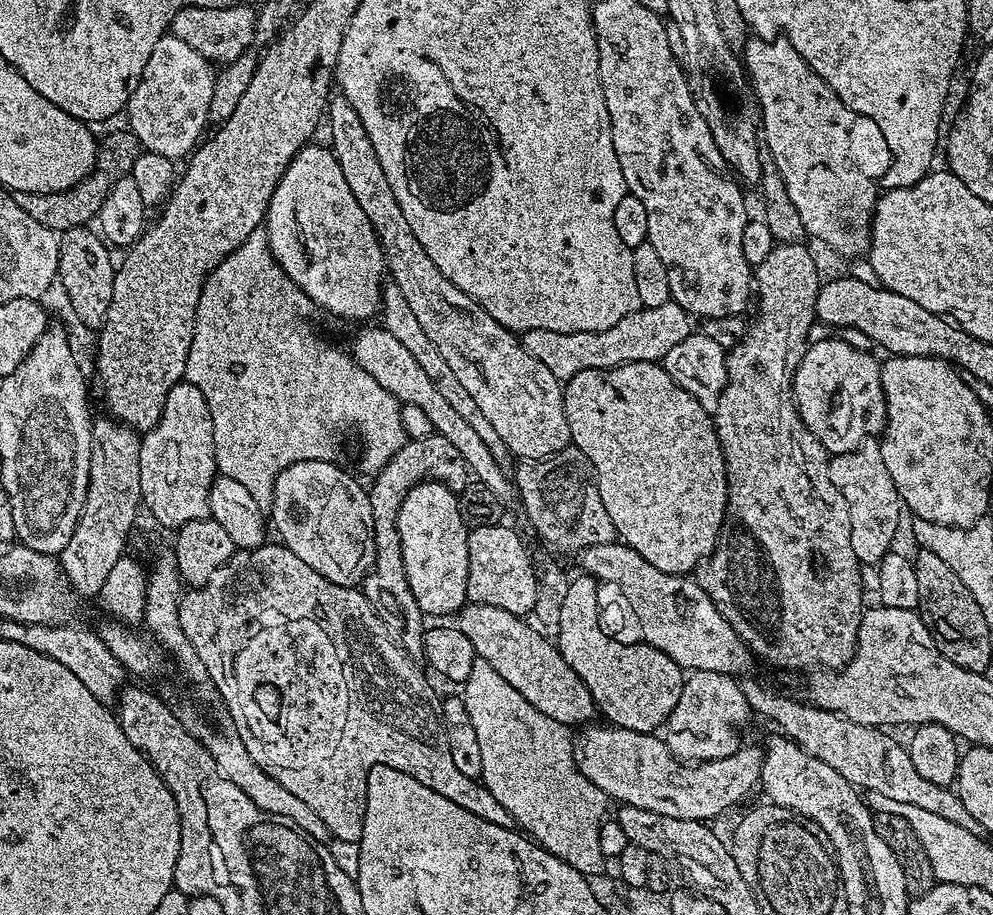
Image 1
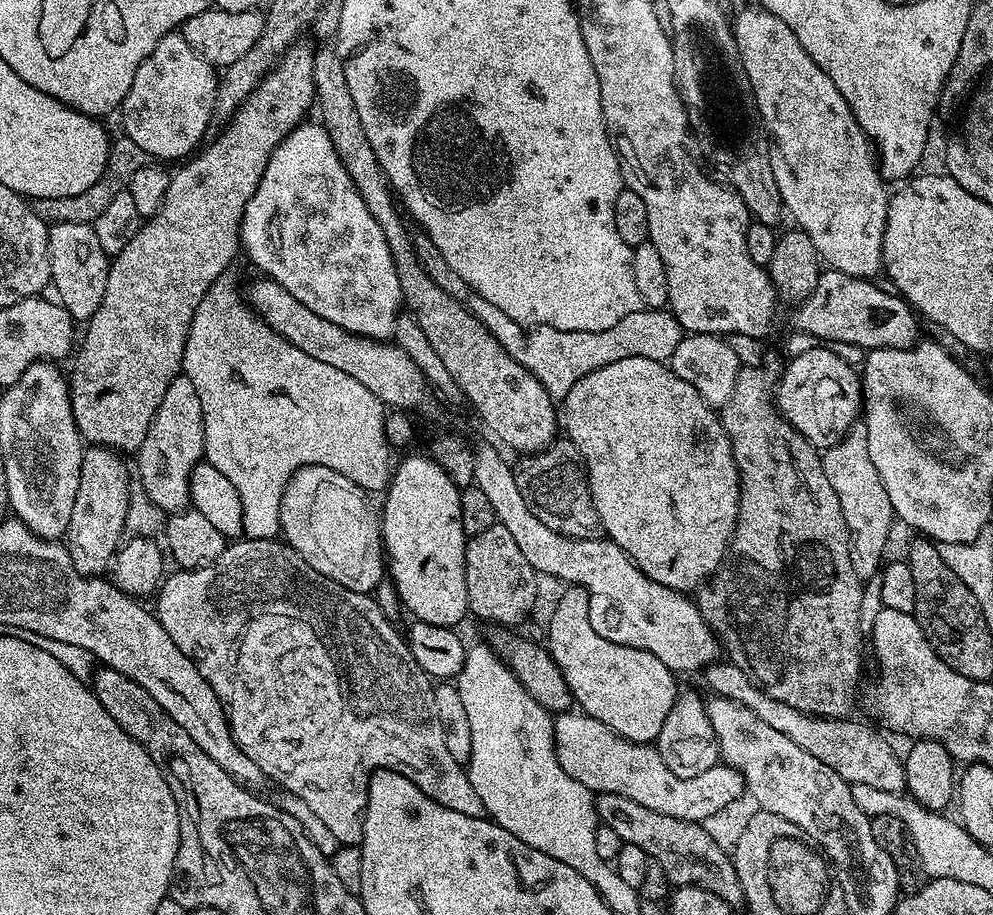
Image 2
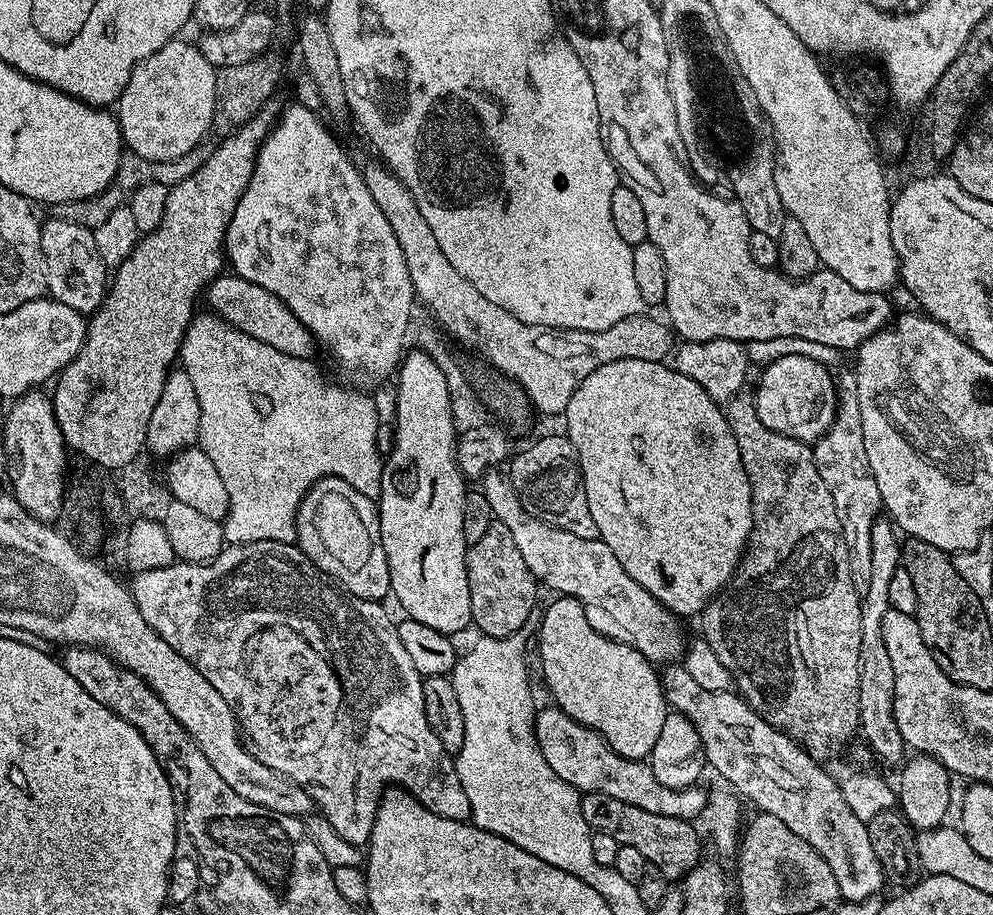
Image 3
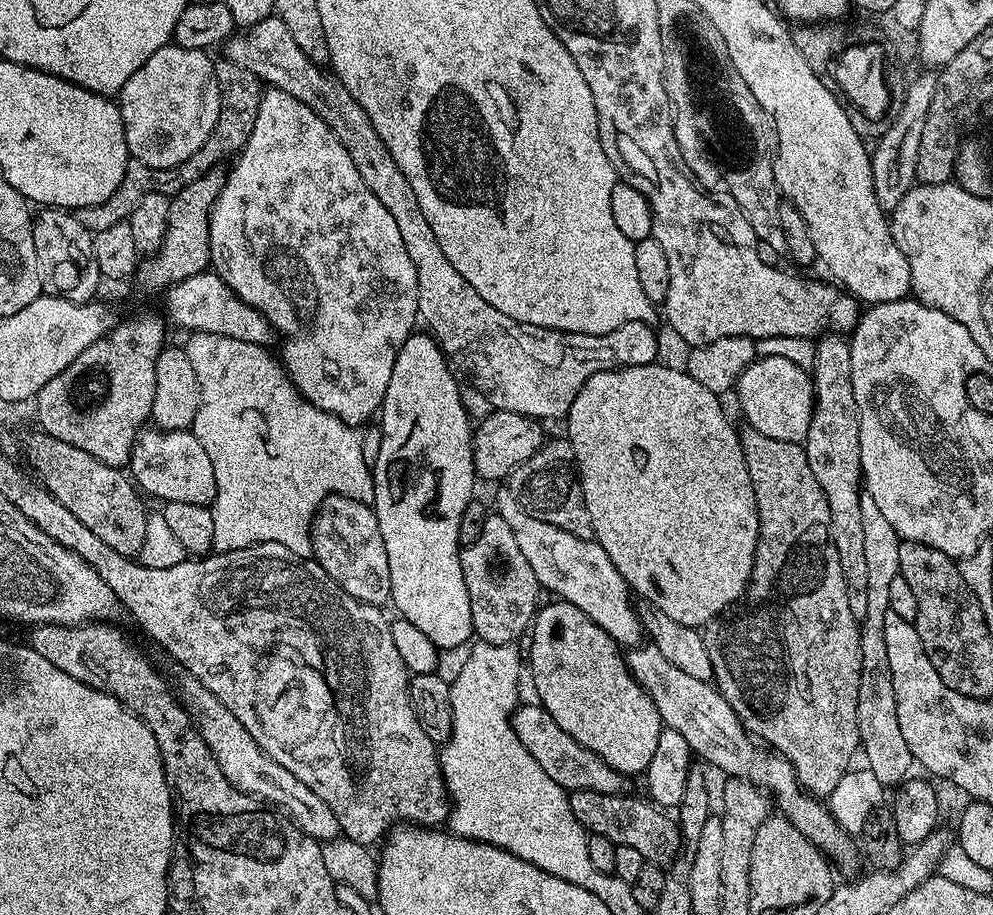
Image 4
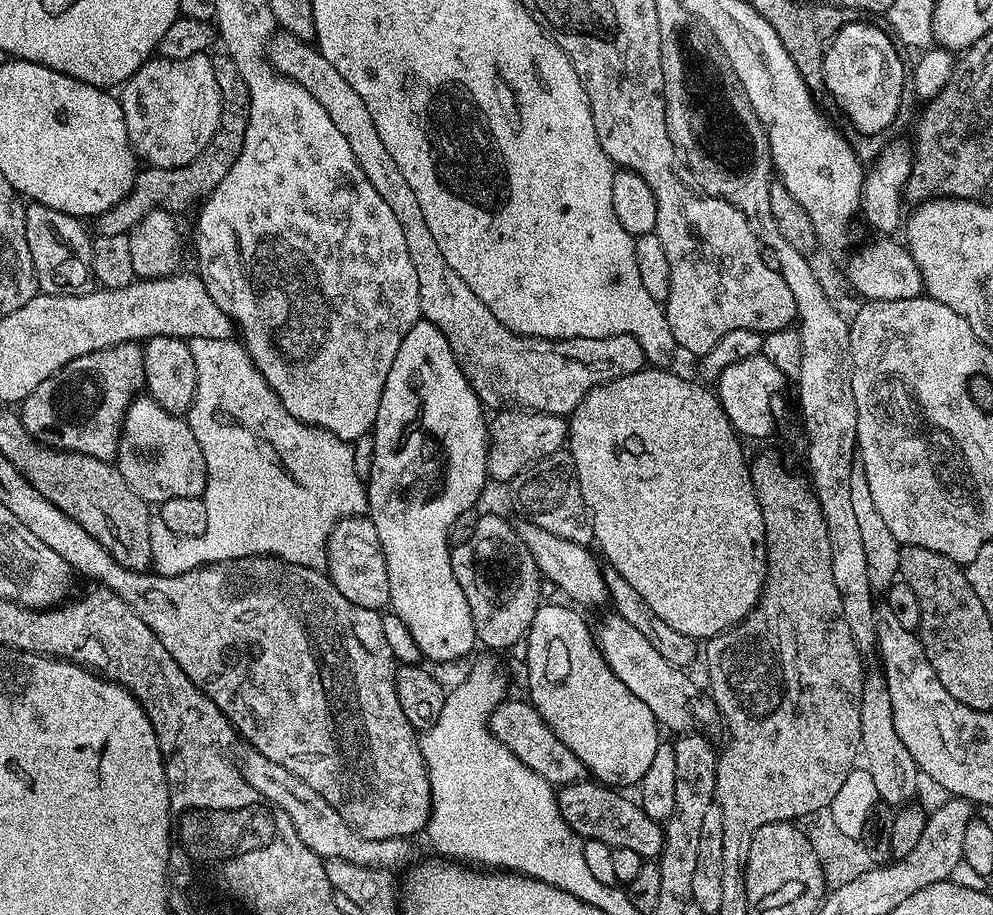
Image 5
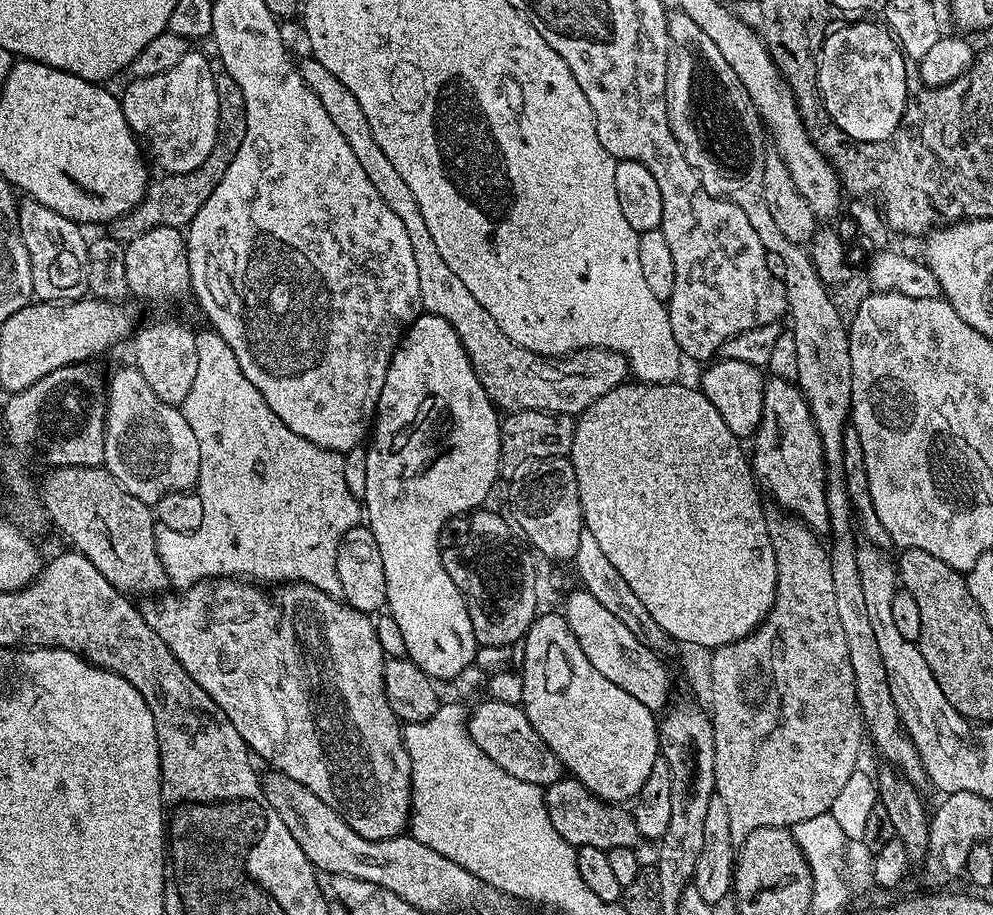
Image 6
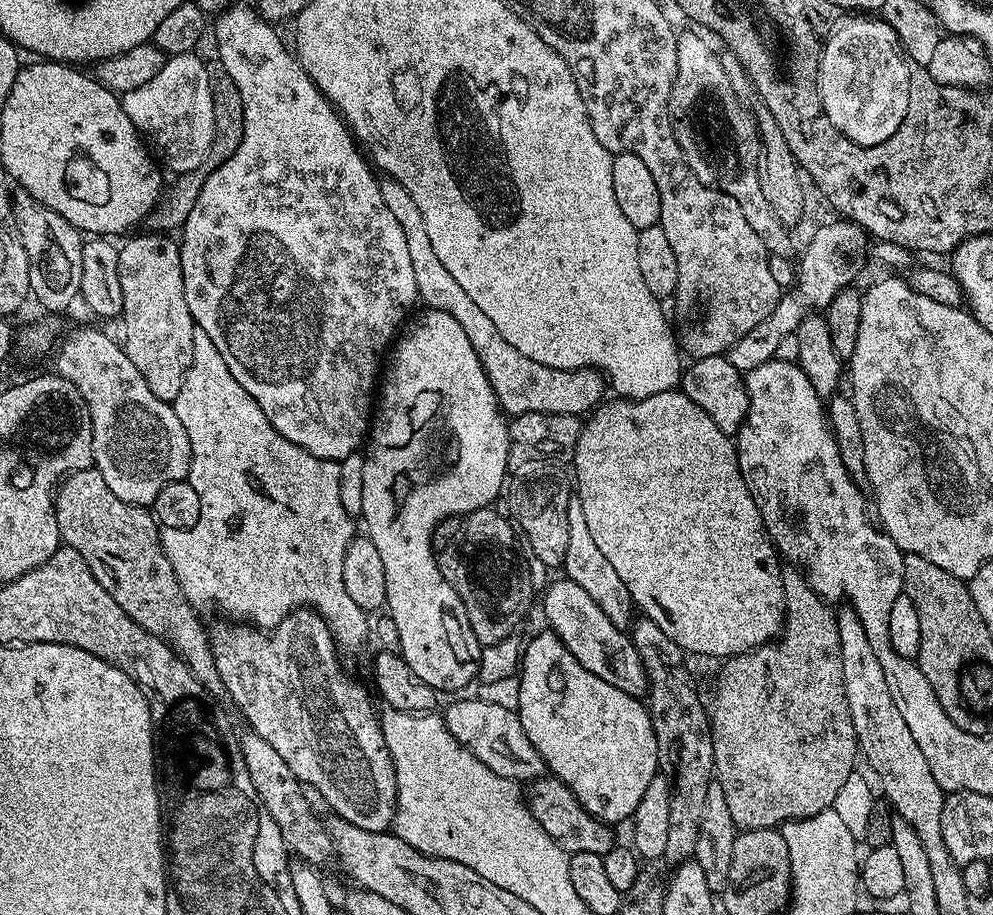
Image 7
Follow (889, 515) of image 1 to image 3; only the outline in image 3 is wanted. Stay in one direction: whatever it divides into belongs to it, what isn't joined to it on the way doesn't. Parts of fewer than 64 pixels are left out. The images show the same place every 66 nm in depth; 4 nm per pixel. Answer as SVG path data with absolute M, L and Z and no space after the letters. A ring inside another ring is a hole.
M848 371L838 376L838 388L834 422L820 435L819 440L811 445L811 450L818 466L818 474L822 474L822 482L826 482L826 490L830 490L830 498L834 498L834 510L838 510L840 532L844 536L850 562L850 582L854 582L856 591L862 594L866 586L870 586L870 530L881 515L882 505L878 484L874 482L874 474L870 474L870 462L866 462L866 442L862 438L862 410L858 406L855 375Z

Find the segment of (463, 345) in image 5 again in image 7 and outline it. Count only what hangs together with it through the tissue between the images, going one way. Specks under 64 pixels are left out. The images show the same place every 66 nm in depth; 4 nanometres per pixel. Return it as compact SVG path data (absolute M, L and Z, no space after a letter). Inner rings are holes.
M391 178L381 179L380 189L390 214L394 214L398 226L402 226L402 234L406 234L406 247L414 269L414 286L419 303L424 308L451 314L461 324L466 338L470 338L470 346L474 346L474 354L478 354L478 362L482 362L482 370L486 370L486 378L494 390L496 401L509 417L515 418L527 412L583 417L605 399L606 380L597 369L554 370L514 350L514 346L510 346L510 342L506 342L506 338L498 334L498 329L494 327L494 322L490 322L490 318L486 318L486 313L478 306L474 306L470 294L466 294L466 290L458 286L458 282L451 277L450 270L442 266L438 254L434 254L430 234L426 234L426 221L422 218L422 210L418 210L414 198L410 198L406 189Z

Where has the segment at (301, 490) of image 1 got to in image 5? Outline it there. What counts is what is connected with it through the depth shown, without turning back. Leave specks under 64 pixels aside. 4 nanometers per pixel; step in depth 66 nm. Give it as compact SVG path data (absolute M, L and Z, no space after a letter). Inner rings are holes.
M367 515L345 516L336 523L328 536L326 575L354 606L377 610L389 607L390 578L386 574L386 558L382 554L382 542L378 542L378 530L374 530L374 522Z

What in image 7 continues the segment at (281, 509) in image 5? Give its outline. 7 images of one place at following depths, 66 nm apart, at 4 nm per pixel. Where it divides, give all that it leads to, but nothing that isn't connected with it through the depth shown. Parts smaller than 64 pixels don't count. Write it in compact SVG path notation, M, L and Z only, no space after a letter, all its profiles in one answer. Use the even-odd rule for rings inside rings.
M200 328L194 330L194 362L186 374L186 382L182 384L182 390L178 390L178 398L171 401L174 414L178 414L178 422L182 422L182 430L186 430L186 438L190 438L190 450L192 451L192 462L188 471L188 484L194 486L198 498L202 502L202 514L198 522L194 522L192 528L186 530L174 530L173 528L160 528L160 541L162 550L166 550L166 558L170 558L170 566L174 566L174 574L182 586L182 594L188 599L189 604L197 610L204 608L217 608L225 612L225 617L236 622L247 622L260 630L271 630L283 622L288 613L295 612L298 608L311 608L328 621L328 627L332 630L332 637L336 640L336 647L343 653L356 652L360 643L370 636L370 616L363 612L353 600L350 594L346 594L346 582L342 582L342 558L354 539L352 532L353 517L346 514L346 506L342 506L342 498L338 494L338 478L340 477L340 466L337 461L323 460L306 450L302 450L294 442L282 438L274 426L270 426L270 418L262 414L258 402L238 386L238 378L230 374L230 366L226 366L222 354L218 354L218 346L210 342L210 338Z

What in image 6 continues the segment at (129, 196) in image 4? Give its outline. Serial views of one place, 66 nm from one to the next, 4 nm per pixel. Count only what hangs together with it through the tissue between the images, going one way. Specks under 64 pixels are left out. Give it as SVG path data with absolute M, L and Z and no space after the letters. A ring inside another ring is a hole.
M217 71L214 86L218 90L218 130L214 150L208 155L206 162L198 166L198 170L164 174L159 177L161 180L153 179L139 206L131 208L127 214L107 225L107 235L118 243L127 246L134 238L138 238L138 234L154 230L158 226L187 229L194 214L202 210L202 202L206 202L206 198L214 194L214 186L222 182L222 174L226 174L230 162L234 162L234 154L238 154L238 146L242 146L242 138L246 138L246 106L242 102L242 90L238 90L238 82L234 82L228 72Z

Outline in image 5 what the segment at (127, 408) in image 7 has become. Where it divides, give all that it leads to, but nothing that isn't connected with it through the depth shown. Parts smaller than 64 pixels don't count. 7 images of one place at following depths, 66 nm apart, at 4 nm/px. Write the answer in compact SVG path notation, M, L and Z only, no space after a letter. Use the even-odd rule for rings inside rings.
M147 394L137 395L124 415L124 428L120 431L114 463L122 478L126 478L126 486L152 506L170 502L170 498L201 498L206 490L206 458L202 458L202 446L198 446L194 430L190 430L187 419L162 410L162 406Z

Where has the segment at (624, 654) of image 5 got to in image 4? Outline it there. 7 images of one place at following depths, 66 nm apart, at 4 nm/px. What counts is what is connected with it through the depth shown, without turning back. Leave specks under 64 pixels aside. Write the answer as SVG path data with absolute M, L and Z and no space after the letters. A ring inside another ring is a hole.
M653 646L644 647L633 647L629 651L632 653L627 653L626 663L632 677L644 687L646 694L650 694L650 698L660 715L661 725L665 728L678 730L678 734L682 734L682 738L686 738L689 749L695 755L697 752L706 763L713 764L718 771L725 772L725 777L754 784L757 788L767 793L774 801L775 807L776 804L780 807L777 809L779 809L782 815L791 824L798 826L798 830L802 830L802 834L806 834L806 838L810 838L812 845L819 848L825 857L831 858L833 861L836 859L844 868L854 867L856 864L856 852L858 856L858 848L857 845L856 848L852 845L855 844L853 837L849 836L846 830L842 830L842 826L838 824L828 808L817 797L805 791L799 777L796 776L796 767L775 750L759 752L756 749L758 747L757 741L742 726L738 714L734 714L730 702L726 702L726 698L722 698L722 694L716 688L715 683L698 681L692 675L687 675L685 671L678 670L678 667L674 666L673 662L668 662Z

